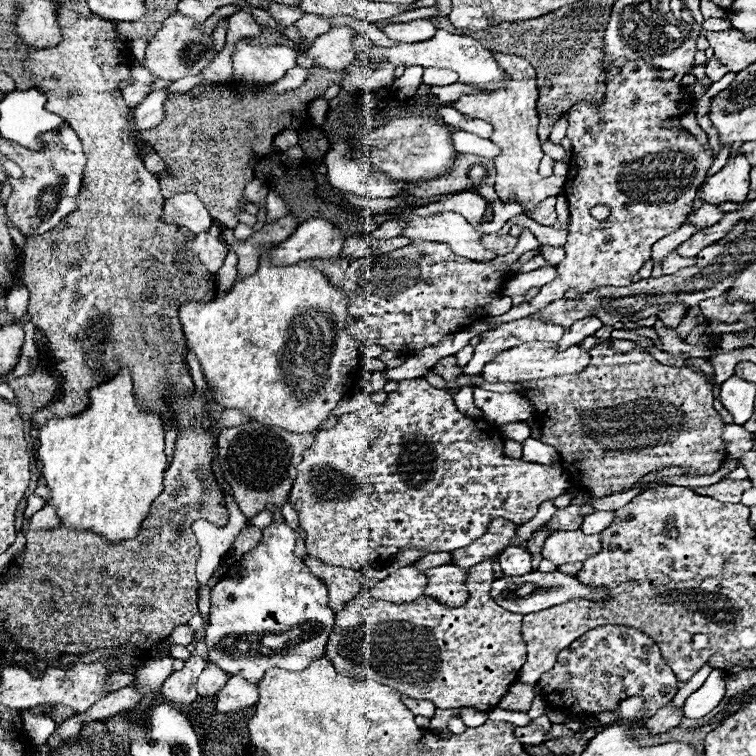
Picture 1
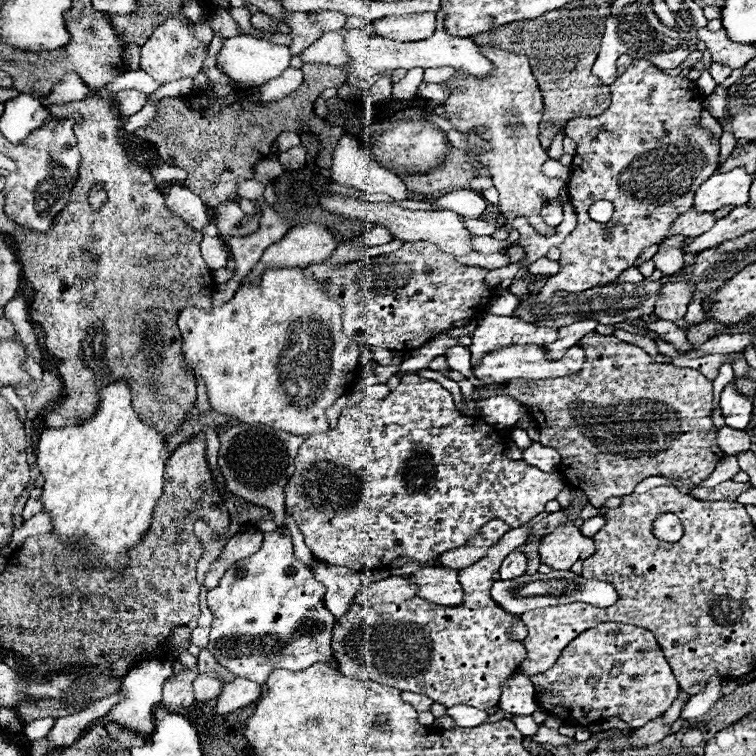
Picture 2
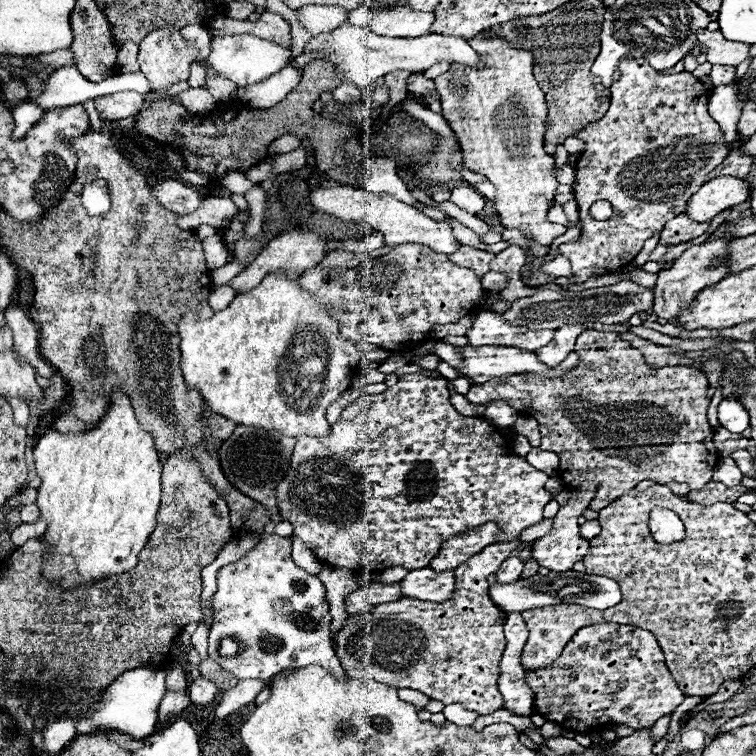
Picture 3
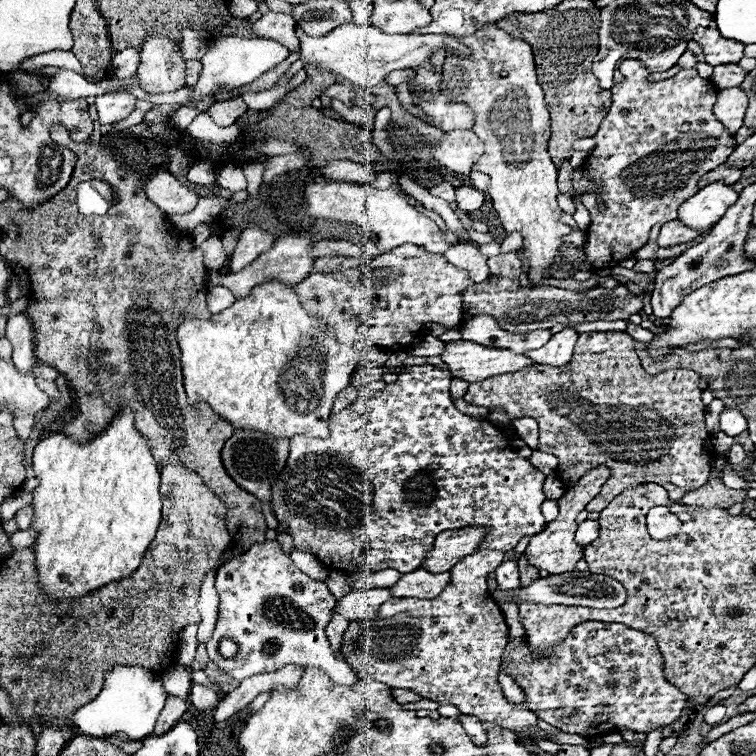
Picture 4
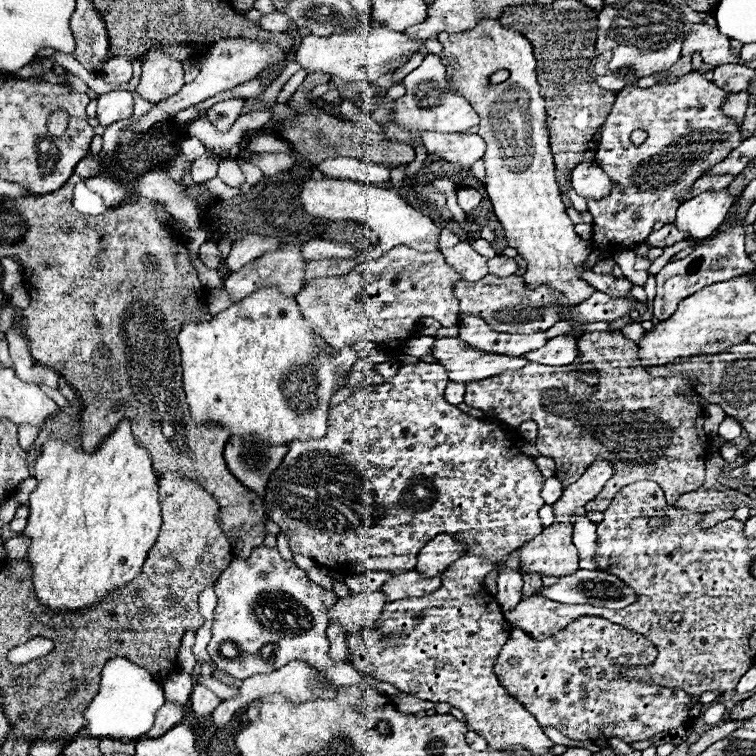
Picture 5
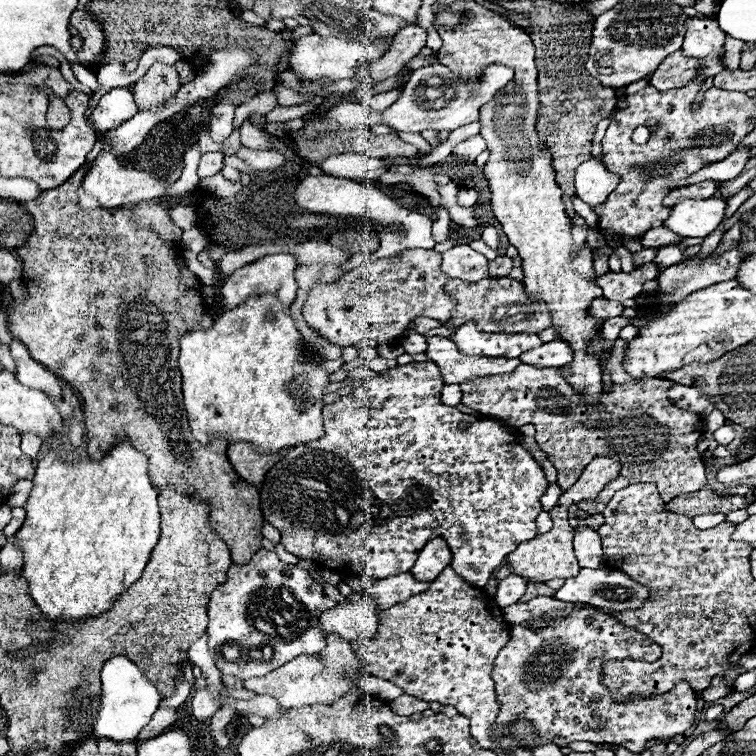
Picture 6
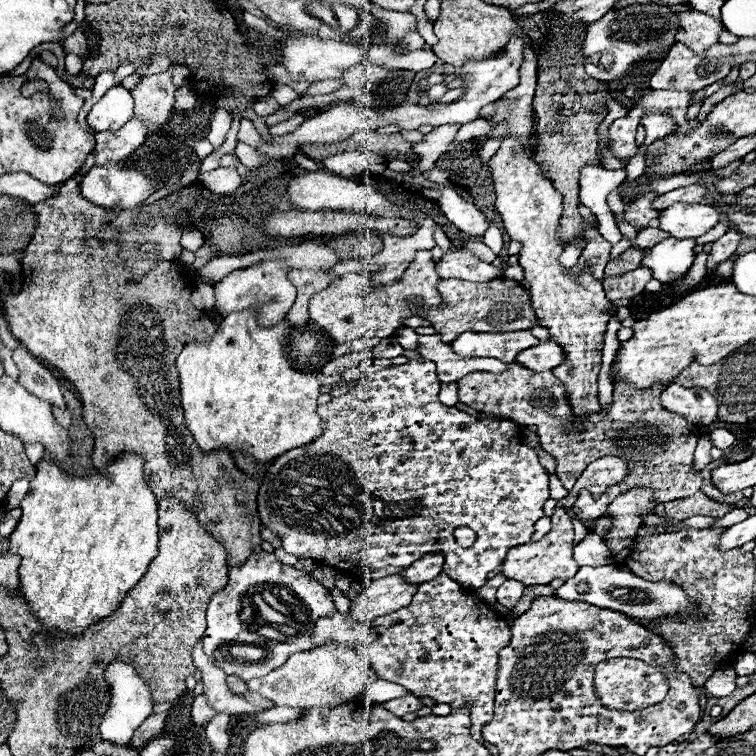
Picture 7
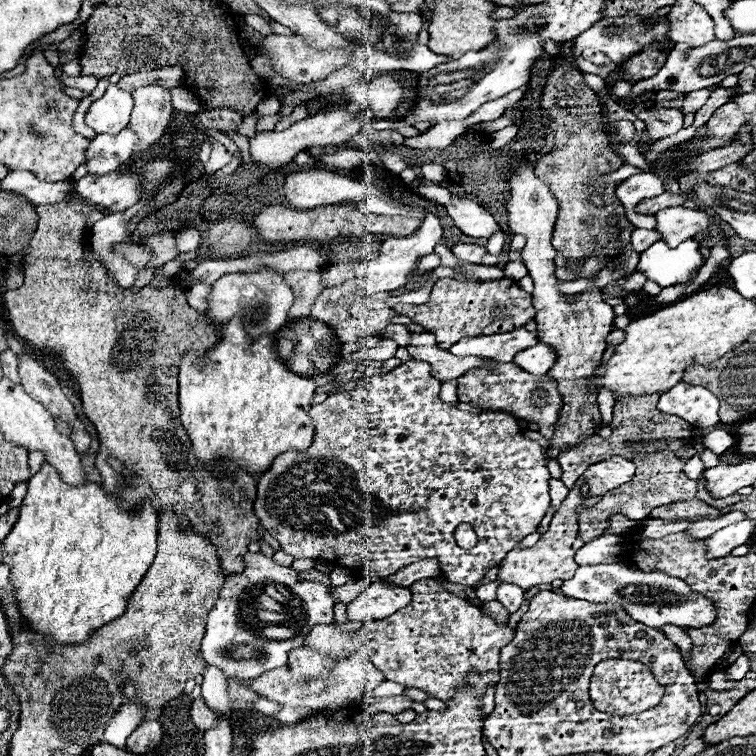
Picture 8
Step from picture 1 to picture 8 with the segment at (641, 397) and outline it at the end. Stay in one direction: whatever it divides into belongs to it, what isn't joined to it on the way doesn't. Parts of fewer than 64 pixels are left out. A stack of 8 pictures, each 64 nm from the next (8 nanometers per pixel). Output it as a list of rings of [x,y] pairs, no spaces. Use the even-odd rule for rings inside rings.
[[[512,362],[498,364],[496,368],[476,368],[462,374],[458,378],[458,400],[480,408],[504,410],[526,422],[536,422],[540,424],[540,434],[548,442],[552,440],[556,422],[560,418],[560,394],[556,390],[556,382],[548,374],[544,378],[536,378],[526,370],[512,366]],[[652,394],[652,396],[628,400],[624,404],[616,404],[614,418],[610,422],[612,436],[606,442],[596,432],[596,436],[590,436],[580,446],[566,450],[558,456],[558,464],[562,466],[562,480],[564,480],[566,488],[572,488],[576,478],[580,474],[584,474],[584,470],[588,470],[588,466],[592,466],[592,462],[602,462],[610,456],[622,456],[622,458],[632,458],[632,462],[636,464],[636,476],[632,482],[610,490],[592,510],[580,512],[580,538],[584,542],[592,542],[594,538],[604,536],[604,532],[608,528],[606,522],[614,514],[624,514],[630,520],[644,520],[650,514],[650,510],[656,506],[686,502],[696,496],[698,482],[688,480],[682,474],[684,460],[676,458],[676,452],[682,446],[692,444],[692,438],[690,438],[692,426],[688,422],[684,422],[682,418],[672,418],[670,414],[660,414],[660,410],[656,410],[656,400],[658,400],[658,396]]]

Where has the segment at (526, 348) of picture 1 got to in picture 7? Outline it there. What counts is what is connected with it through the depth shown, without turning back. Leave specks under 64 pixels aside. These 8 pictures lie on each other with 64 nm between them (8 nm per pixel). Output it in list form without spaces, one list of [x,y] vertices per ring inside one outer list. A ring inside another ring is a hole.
[[[438,334],[430,336],[418,336],[418,348],[416,352],[432,360],[436,364],[436,374],[440,382],[458,382],[470,372],[494,372],[500,374],[508,368],[508,364],[496,360],[496,358],[460,358],[458,354],[452,352],[452,346],[440,342]]]

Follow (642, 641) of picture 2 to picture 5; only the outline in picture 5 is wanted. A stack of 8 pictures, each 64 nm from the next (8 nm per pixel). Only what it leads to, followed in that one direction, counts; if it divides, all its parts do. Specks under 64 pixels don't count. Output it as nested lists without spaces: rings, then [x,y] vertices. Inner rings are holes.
[[[582,616],[544,640],[536,640],[520,628],[512,628],[508,642],[496,658],[494,672],[506,694],[518,700],[538,720],[542,728],[552,726],[572,740],[610,740],[616,736],[626,744],[632,744],[648,740],[660,732],[676,730],[686,724],[686,718],[690,718],[690,708],[694,700],[682,688],[672,688],[672,692],[654,692],[664,688],[616,678],[620,666],[650,666],[656,660],[656,656],[656,646],[648,642],[648,638],[644,638],[642,634],[612,624],[606,618]]]

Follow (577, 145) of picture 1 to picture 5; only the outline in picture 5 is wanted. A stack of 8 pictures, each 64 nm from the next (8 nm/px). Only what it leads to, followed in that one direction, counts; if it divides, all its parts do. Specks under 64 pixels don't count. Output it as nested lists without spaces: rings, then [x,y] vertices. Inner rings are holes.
[[[686,74],[678,78],[678,82],[660,86],[654,84],[650,88],[636,88],[636,78],[628,80],[628,84],[616,94],[614,108],[604,122],[600,148],[596,152],[596,164],[604,168],[604,172],[612,178],[612,192],[602,200],[588,200],[588,212],[594,216],[592,244],[594,250],[602,254],[612,254],[616,250],[632,250],[642,244],[644,238],[652,232],[656,222],[674,222],[676,218],[676,202],[678,194],[684,194],[696,178],[700,178],[708,168],[722,162],[734,148],[738,148],[746,136],[742,136],[740,126],[722,112],[726,102],[726,92],[708,82],[702,74]],[[642,128],[648,132],[648,140],[640,146],[630,142],[630,134]]]

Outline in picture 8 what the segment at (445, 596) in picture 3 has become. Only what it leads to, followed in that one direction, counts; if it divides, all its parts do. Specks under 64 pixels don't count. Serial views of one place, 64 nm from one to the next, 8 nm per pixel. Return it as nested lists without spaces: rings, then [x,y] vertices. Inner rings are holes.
[[[374,582],[346,606],[346,614],[350,622],[382,620],[392,616],[400,608],[408,606],[408,602],[410,602],[408,588],[394,588],[382,582]]]

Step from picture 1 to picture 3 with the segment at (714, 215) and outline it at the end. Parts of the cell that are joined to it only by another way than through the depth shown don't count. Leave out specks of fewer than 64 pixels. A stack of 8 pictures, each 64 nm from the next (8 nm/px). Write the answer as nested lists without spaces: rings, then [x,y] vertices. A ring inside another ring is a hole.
[[[678,214],[660,232],[660,244],[664,244],[664,246],[682,244],[682,242],[688,242],[688,240],[694,240],[694,238],[702,236],[706,230],[708,230],[708,222],[706,224],[696,224],[686,214]]]

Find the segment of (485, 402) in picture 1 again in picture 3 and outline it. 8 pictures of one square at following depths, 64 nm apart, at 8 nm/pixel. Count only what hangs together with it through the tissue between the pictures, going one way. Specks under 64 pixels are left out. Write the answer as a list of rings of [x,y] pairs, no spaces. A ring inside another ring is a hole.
[[[492,402],[486,406],[484,418],[488,418],[488,422],[492,422],[498,428],[506,428],[506,426],[514,424],[518,414],[516,414],[516,410],[510,410],[510,406],[504,402]]]

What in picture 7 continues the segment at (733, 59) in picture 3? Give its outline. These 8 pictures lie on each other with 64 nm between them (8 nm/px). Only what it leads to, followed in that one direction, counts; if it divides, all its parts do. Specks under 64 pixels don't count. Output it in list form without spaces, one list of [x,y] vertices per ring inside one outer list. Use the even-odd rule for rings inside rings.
[[[688,6],[688,10],[678,12],[678,32],[676,40],[684,42],[692,50],[700,52],[706,50],[708,46],[718,42],[718,32],[720,32],[720,22],[714,20],[708,14],[702,14]]]

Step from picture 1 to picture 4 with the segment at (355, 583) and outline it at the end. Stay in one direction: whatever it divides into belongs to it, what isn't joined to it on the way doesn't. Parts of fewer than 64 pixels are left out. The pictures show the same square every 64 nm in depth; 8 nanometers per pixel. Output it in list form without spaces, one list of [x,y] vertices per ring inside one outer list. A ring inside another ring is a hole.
[[[330,572],[330,574],[328,574],[326,586],[328,586],[330,592],[336,596],[336,600],[340,600],[344,594],[350,592],[350,586],[348,586],[346,580],[348,580],[348,578],[346,578],[342,572]],[[332,614],[332,622],[326,626],[326,634],[328,634],[328,640],[330,640],[332,652],[336,656],[340,654],[340,642],[342,642],[346,628],[348,628],[348,622],[342,622],[342,618],[338,614]]]

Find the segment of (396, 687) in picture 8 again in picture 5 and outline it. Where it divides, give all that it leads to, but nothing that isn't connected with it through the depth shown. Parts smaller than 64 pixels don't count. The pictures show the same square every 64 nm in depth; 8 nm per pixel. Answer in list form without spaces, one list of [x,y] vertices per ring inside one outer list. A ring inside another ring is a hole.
[[[260,546],[252,550],[252,556],[248,560],[234,558],[234,562],[222,572],[220,580],[214,584],[214,592],[218,602],[214,608],[212,640],[208,644],[208,652],[218,670],[238,680],[244,680],[254,674],[274,672],[292,660],[304,660],[326,672],[336,686],[366,684],[390,698],[398,694],[398,690],[390,684],[356,672],[352,664],[334,664],[332,660],[328,660],[330,642],[324,634],[328,628],[326,612],[338,602],[338,598],[322,586],[314,584],[306,576],[306,572],[300,570],[294,562],[282,560],[276,548]],[[258,614],[270,616],[270,620],[274,620],[272,628],[262,626]],[[224,642],[234,642],[240,650],[240,656],[234,660],[224,658],[220,654],[220,646]],[[264,646],[272,646],[272,654],[276,656],[262,656],[260,652]]]

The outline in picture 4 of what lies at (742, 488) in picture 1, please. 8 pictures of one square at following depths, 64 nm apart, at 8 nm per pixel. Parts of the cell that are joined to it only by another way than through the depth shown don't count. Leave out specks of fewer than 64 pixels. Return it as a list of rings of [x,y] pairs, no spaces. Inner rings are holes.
[[[716,455],[711,463],[708,482],[700,490],[692,490],[692,492],[684,494],[680,498],[680,504],[700,506],[700,508],[714,508],[714,506],[730,508],[734,504],[742,504],[746,500],[746,492],[744,490],[730,490],[724,486],[724,482],[720,479],[720,471],[724,462],[725,457]]]

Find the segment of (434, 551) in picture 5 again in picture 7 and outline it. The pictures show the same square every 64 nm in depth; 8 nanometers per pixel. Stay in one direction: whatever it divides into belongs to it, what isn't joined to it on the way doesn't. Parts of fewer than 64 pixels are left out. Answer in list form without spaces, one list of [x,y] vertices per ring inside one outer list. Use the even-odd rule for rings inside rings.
[[[426,554],[420,560],[416,560],[410,568],[402,570],[400,576],[408,584],[420,584],[420,582],[436,578],[442,572],[442,566],[444,566],[444,556],[442,554]]]

